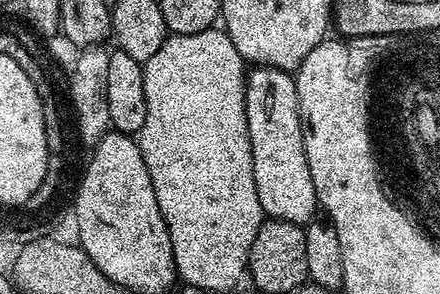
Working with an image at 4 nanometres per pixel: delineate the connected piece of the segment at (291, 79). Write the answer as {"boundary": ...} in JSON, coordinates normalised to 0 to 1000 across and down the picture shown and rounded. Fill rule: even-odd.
{"boundary":[[[577,228],[559,262],[559,408],[573,493],[582,656],[591,670],[598,735],[680,765],[707,755],[716,741],[714,714],[720,721],[727,694],[718,670],[718,629],[709,629],[709,588],[700,575],[686,374],[677,364],[677,286],[670,259],[657,241],[632,241],[625,228]]]}

